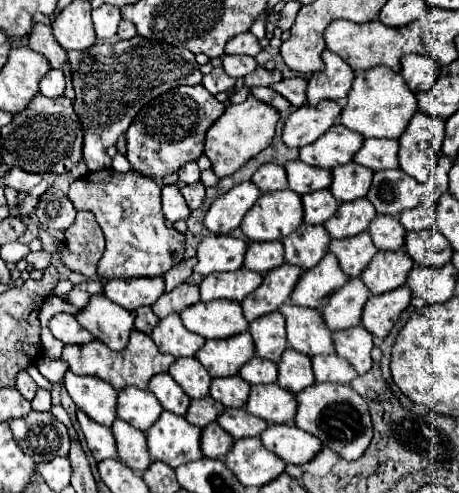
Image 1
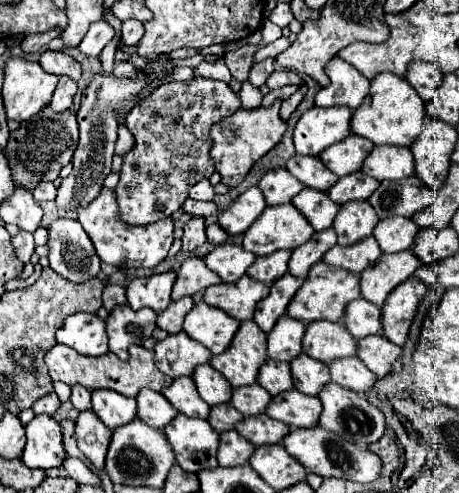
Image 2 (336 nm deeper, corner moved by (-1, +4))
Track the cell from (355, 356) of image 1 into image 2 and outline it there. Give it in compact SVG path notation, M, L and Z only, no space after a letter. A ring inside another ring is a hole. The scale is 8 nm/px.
M373 334L357 340L357 356L373 374L385 376L391 372L393 362L401 356L401 346L389 342L381 334Z

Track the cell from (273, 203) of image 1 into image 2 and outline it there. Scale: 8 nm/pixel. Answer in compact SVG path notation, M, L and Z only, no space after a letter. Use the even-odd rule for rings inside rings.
M293 204L267 206L243 236L243 248L255 256L267 256L275 250L297 248L313 236L313 226L301 218Z

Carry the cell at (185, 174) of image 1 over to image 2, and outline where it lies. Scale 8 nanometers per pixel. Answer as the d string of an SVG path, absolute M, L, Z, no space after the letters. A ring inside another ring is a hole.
M201 180L201 182L197 182L197 184L191 188L189 196L195 198L195 200L213 200L215 192L213 192L213 186L211 186L209 180Z

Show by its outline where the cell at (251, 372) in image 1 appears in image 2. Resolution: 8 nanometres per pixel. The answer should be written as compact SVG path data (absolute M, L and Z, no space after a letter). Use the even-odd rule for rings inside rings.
M271 358L261 366L257 382L269 392L269 394L279 394L285 392L289 388L293 388L293 380L291 380L291 370L289 364L285 362L273 362Z

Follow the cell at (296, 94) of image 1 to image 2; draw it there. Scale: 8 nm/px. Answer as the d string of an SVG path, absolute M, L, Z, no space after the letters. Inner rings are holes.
M283 86L283 88L269 90L269 94L263 96L263 106L259 106L257 110L239 108L235 114L223 118L221 122L217 122L211 128L211 140L213 140L211 158L215 162L215 170L221 174L221 178L223 178L221 182L225 186L229 186L229 188L239 186L243 182L243 178L247 176L247 172L251 170L251 166L281 140L287 126L279 116L279 106L273 102L289 98L297 88L299 86ZM265 106L269 106L269 108L265 108Z

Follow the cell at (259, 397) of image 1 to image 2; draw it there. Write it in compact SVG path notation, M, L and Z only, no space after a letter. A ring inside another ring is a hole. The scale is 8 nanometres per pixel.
M291 388L273 396L273 402L269 402L269 410L265 410L265 414L289 424L291 428L313 428L319 422L321 410L323 408L317 396L307 396Z

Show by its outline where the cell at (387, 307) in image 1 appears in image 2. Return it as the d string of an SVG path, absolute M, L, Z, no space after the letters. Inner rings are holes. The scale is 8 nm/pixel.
M409 278L409 282L403 282L389 294L385 300L385 306L381 308L381 322L383 322L383 334L393 344L403 346L407 340L407 332L411 326L411 320L415 316L415 310L425 296L427 286L419 278Z

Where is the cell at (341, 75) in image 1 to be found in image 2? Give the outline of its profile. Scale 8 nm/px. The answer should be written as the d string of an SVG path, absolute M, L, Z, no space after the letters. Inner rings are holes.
M337 56L327 62L327 76L331 84L317 92L315 106L349 106L355 110L369 92L369 80L359 70L349 66L349 62Z

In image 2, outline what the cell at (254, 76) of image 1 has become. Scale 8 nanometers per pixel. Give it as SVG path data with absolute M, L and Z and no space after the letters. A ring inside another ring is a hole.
M275 70L267 78L269 88L281 88L281 86L287 86L287 84L301 84L301 78L295 72L289 72L289 70Z

